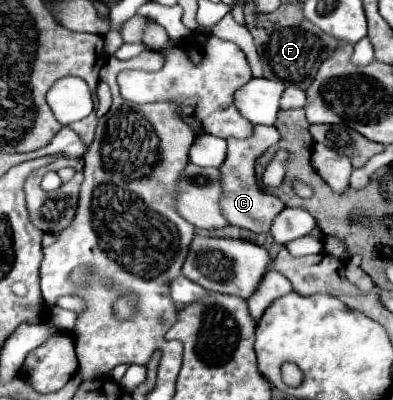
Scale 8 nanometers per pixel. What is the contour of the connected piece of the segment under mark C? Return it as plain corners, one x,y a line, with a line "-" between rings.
254,126
252,136
248,136
248,138
228,138
228,154
220,166
220,176
222,176
220,210
230,224
252,230
256,234
268,234
272,220
284,208
284,204
276,196
264,194
260,190
260,186
256,182
256,174
254,174
256,158
260,154
264,154
278,140
280,140
280,134
274,126

